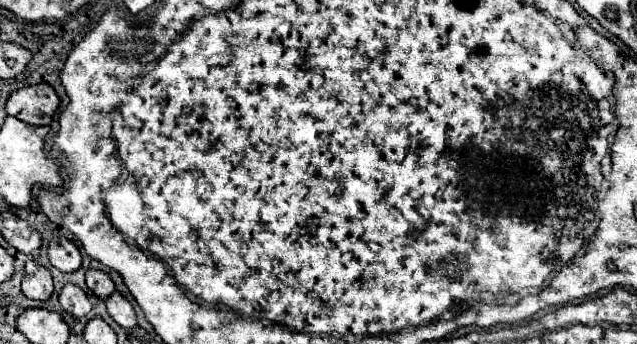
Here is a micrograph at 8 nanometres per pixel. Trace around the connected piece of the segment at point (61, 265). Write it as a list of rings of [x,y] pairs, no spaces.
[[[57,236],[49,242],[49,262],[61,272],[75,272],[81,268],[81,252],[69,238]]]

